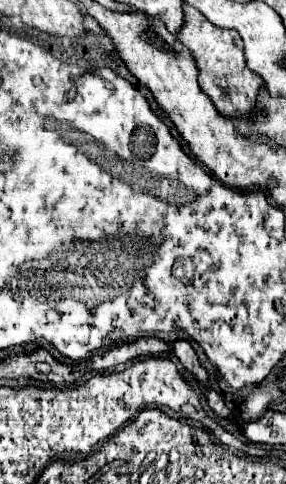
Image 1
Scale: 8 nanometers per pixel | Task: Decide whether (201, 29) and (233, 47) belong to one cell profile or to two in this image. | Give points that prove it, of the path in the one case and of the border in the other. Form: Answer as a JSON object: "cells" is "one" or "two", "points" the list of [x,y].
{"cells":"one","points":[[215,44]]}

